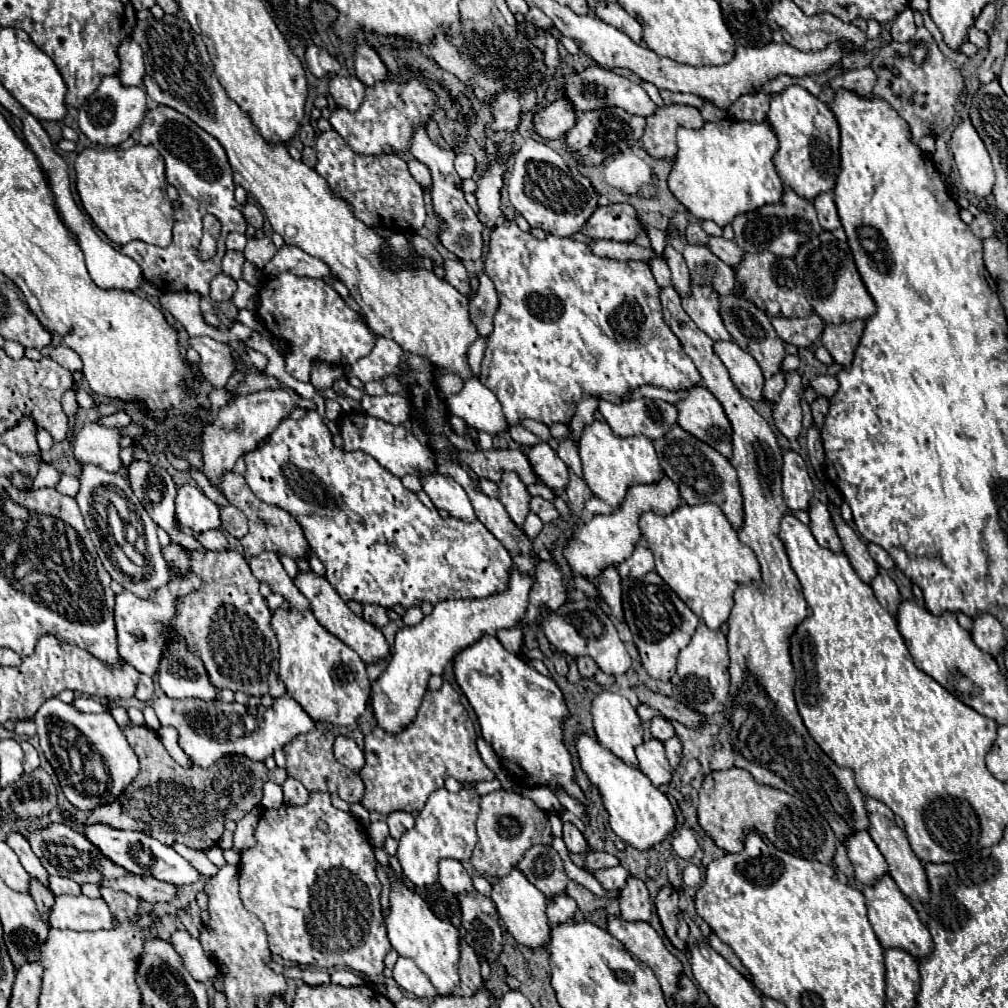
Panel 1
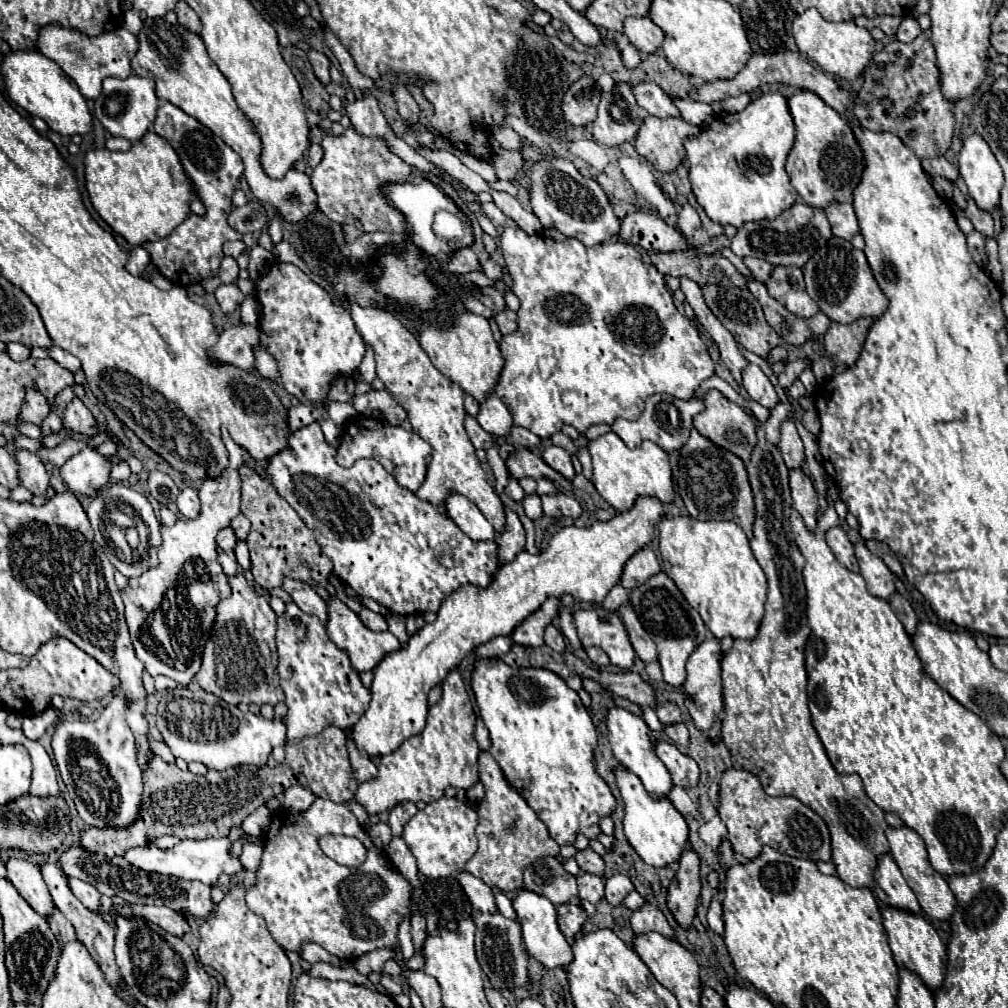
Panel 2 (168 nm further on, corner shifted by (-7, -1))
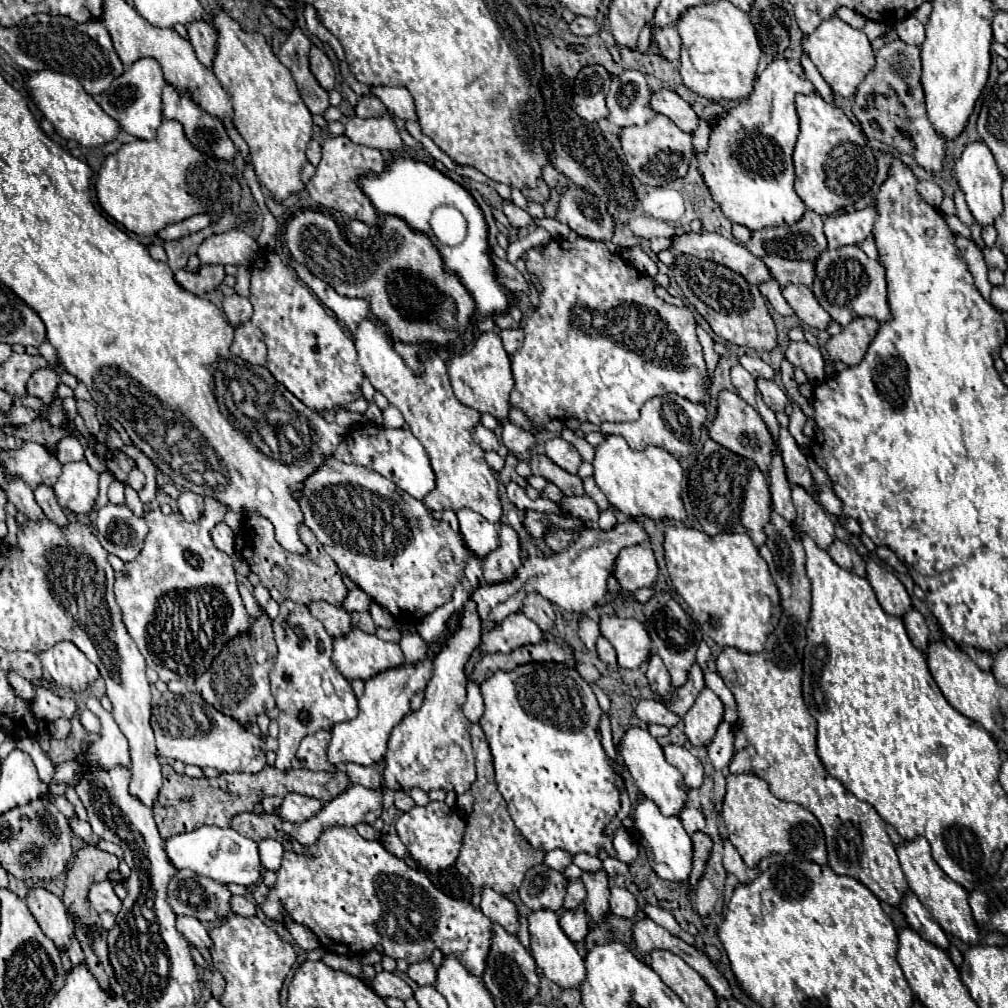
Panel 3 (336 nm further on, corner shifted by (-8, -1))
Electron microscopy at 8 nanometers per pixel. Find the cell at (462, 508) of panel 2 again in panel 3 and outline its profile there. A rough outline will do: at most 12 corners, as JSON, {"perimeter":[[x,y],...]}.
{"perimeter":[[473,510],[457,512],[471,552],[485,558],[499,546],[495,524]]}

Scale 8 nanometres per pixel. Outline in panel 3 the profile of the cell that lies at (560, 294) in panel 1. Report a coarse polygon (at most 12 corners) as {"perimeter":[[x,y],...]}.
{"perimeter":[[603,242],[525,252],[511,404],[631,422],[707,402],[695,318]]}

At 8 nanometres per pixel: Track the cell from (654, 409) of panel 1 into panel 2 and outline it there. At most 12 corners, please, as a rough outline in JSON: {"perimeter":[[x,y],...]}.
{"perimeter":[[670,394],[646,400],[636,420],[616,418],[626,446],[652,440],[678,450],[692,430],[702,400]]}

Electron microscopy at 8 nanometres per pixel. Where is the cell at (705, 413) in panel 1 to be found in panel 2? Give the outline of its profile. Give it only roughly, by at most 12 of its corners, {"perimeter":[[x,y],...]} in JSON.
{"perimeter":[[718,390],[704,394],[694,428],[748,462],[756,422]]}

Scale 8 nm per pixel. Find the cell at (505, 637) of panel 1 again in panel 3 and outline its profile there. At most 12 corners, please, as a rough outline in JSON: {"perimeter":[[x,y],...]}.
{"perimeter":[[467,686],[463,714],[473,724],[483,716],[479,686]]}

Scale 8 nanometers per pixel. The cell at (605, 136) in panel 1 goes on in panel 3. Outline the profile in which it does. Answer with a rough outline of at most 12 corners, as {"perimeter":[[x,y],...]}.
{"perimeter":[[641,72],[613,76],[607,106],[619,128],[655,116]]}

